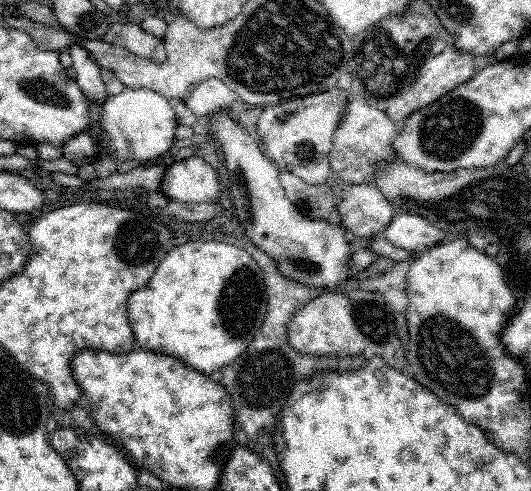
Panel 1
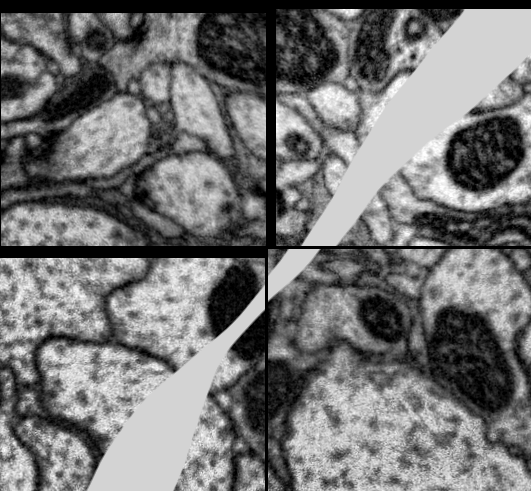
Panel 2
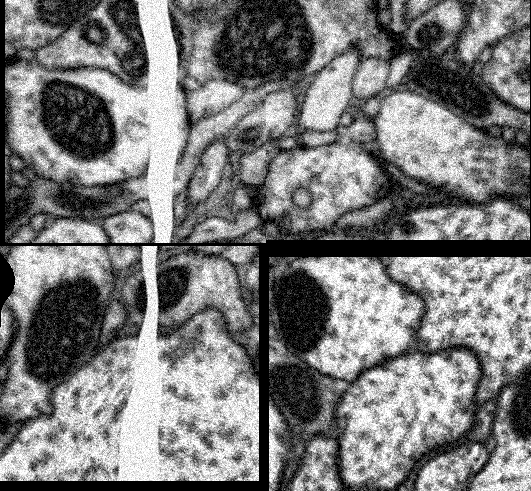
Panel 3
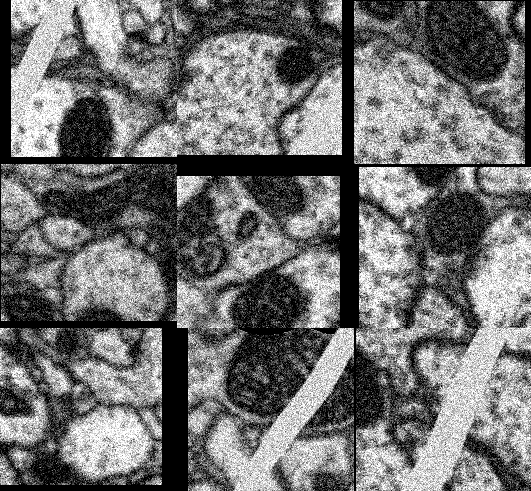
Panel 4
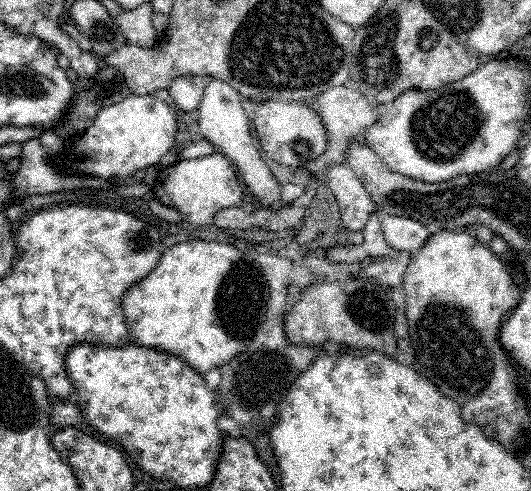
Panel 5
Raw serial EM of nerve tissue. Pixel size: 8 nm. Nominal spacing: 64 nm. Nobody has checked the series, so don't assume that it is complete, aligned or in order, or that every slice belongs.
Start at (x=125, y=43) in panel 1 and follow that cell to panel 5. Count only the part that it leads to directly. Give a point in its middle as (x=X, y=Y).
(x=137, y=27)

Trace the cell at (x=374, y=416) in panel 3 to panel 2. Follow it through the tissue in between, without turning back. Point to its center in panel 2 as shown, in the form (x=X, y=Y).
(x=124, y=396)

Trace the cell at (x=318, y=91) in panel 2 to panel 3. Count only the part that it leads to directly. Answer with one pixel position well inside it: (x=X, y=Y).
(x=215, y=95)

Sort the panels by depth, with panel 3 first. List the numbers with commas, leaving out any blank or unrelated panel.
3, 2, 5, 4, 1

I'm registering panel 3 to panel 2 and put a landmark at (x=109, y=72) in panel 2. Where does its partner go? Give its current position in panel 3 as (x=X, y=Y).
(x=420, y=65)

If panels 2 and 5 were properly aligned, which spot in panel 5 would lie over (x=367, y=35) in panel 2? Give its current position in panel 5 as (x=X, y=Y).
(x=374, y=38)

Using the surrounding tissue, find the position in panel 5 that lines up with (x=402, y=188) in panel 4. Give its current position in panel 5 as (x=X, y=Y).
(x=207, y=342)

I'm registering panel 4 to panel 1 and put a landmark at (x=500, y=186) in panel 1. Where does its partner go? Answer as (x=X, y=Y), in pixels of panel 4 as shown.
(x=155, y=184)

